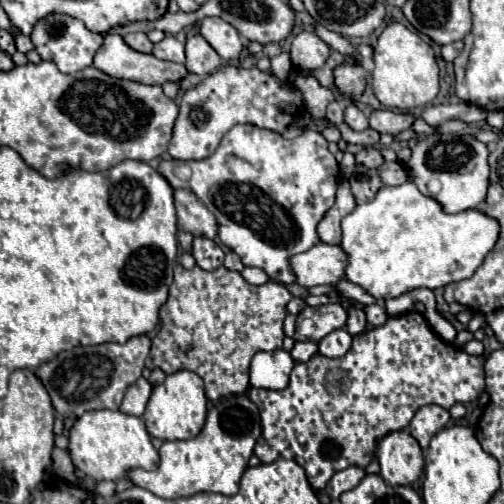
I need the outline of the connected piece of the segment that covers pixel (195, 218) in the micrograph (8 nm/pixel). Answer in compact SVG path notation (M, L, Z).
M174 190L174 206L180 230L190 232L192 236L216 236L218 224L214 214L190 190Z

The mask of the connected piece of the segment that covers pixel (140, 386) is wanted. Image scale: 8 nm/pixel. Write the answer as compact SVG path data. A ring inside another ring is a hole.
M146 378L136 380L136 384L128 386L128 390L124 394L124 400L120 404L120 412L132 414L132 416L142 416L146 404L148 404L150 392L152 392L152 384Z

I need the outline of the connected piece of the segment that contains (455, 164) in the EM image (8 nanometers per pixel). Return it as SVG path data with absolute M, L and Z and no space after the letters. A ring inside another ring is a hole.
M440 134L426 136L412 146L412 158L408 162L410 178L418 186L418 190L426 196L434 196L446 212L462 212L470 208L480 208L486 200L488 190L488 148L478 142L474 136L454 136L446 138ZM460 158L468 158L468 162L458 162Z

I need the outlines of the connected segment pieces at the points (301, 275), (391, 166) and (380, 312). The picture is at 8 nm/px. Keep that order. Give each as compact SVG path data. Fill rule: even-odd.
M320 242L310 250L292 256L290 264L300 286L312 288L318 284L336 284L344 278L348 254L340 246Z
M384 162L378 168L378 174L386 186L398 186L408 180L408 172L406 172L404 164L400 164L400 162Z
M372 304L372 306L364 306L364 312L366 312L366 320L370 326L380 326L388 320L388 314L382 306L378 304Z

